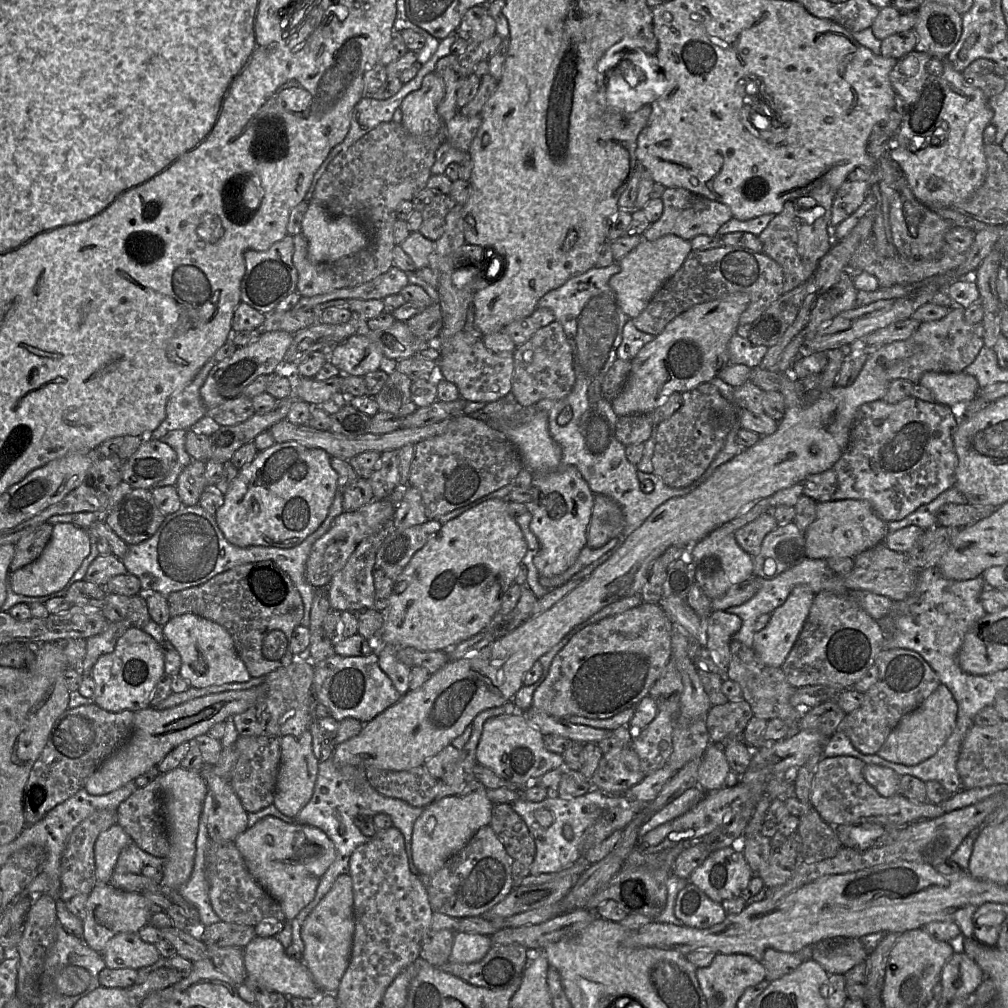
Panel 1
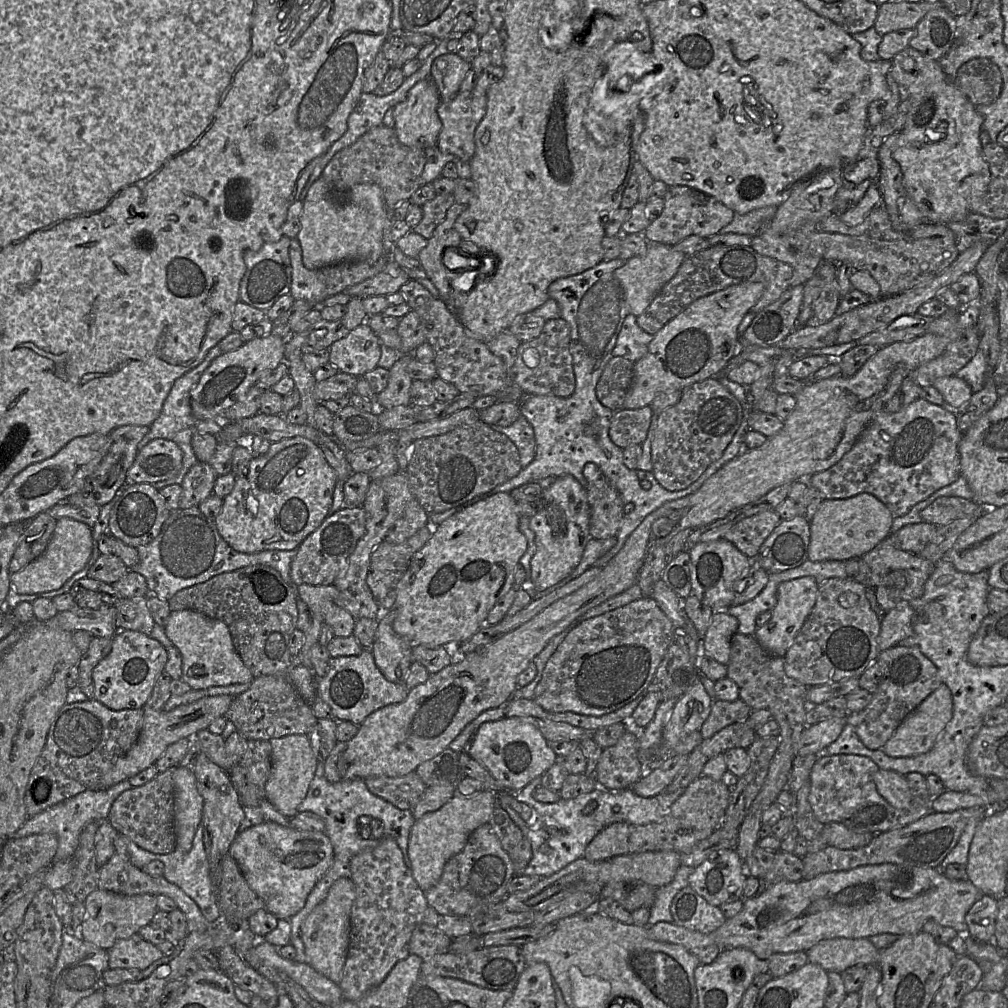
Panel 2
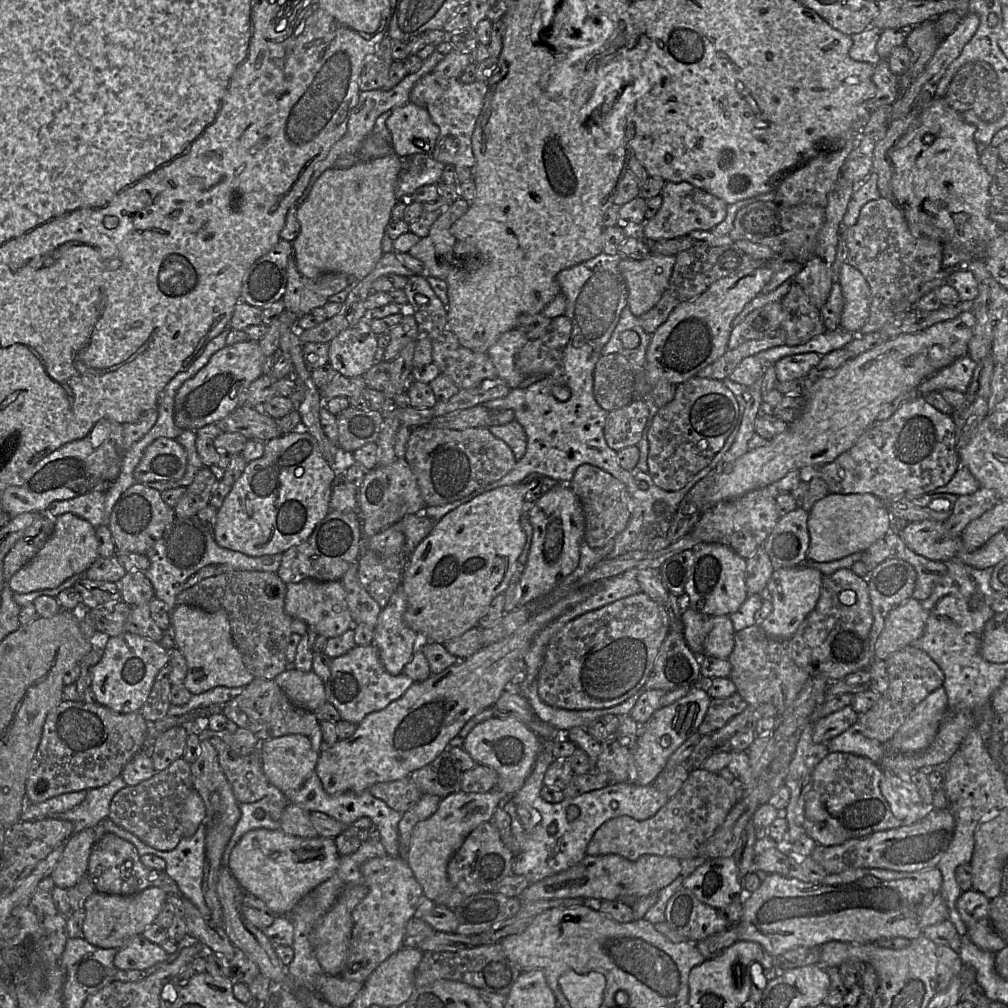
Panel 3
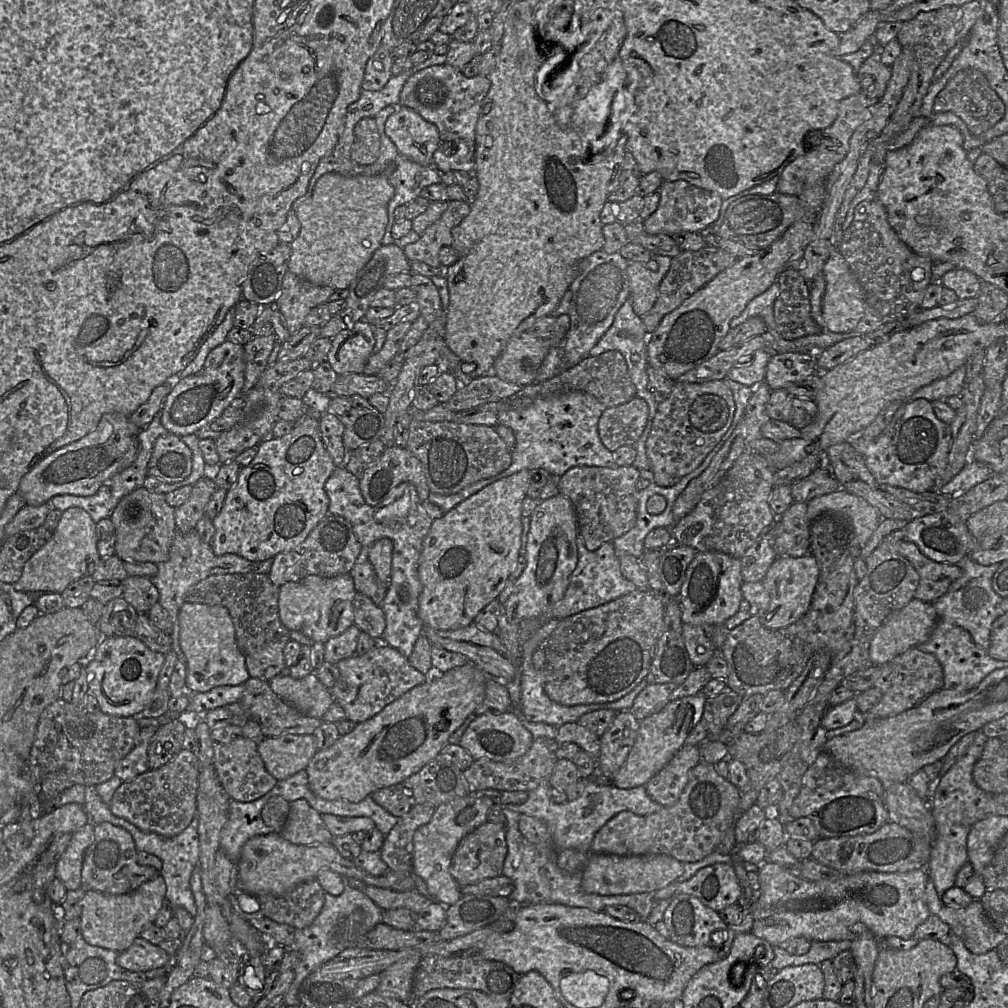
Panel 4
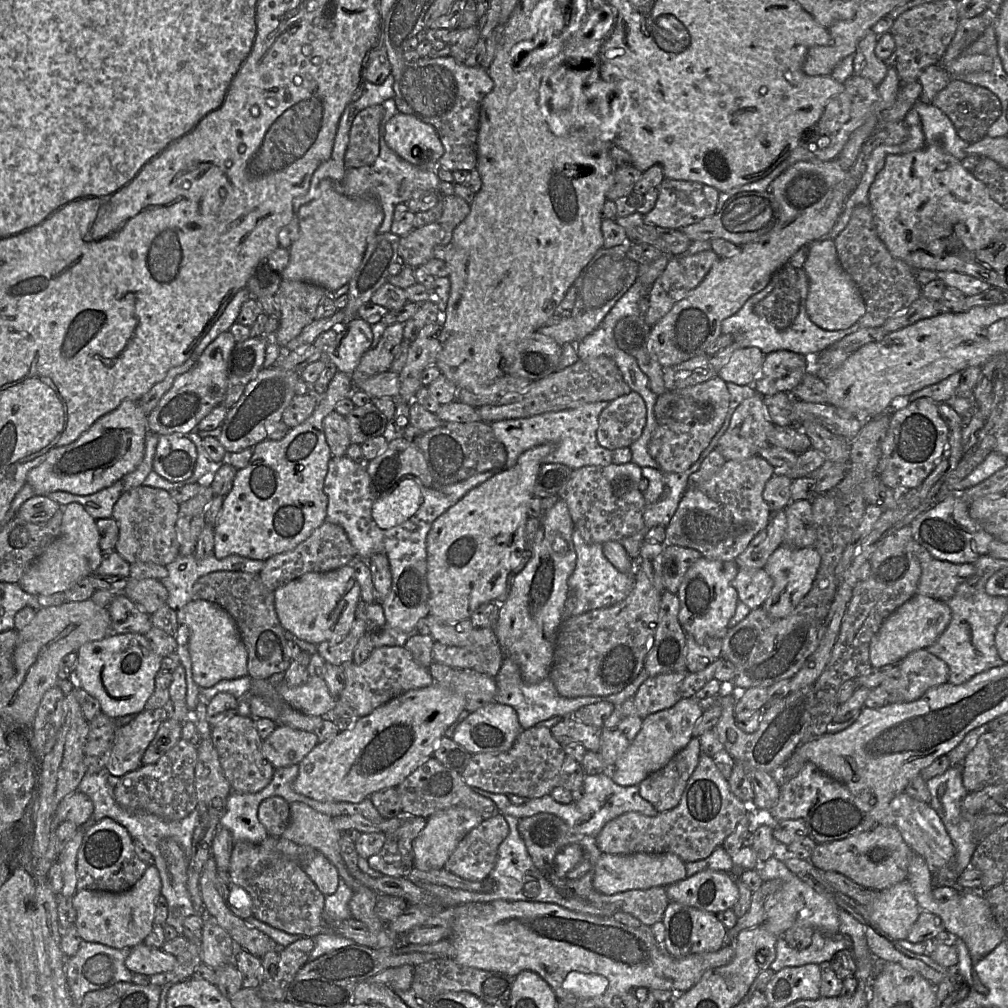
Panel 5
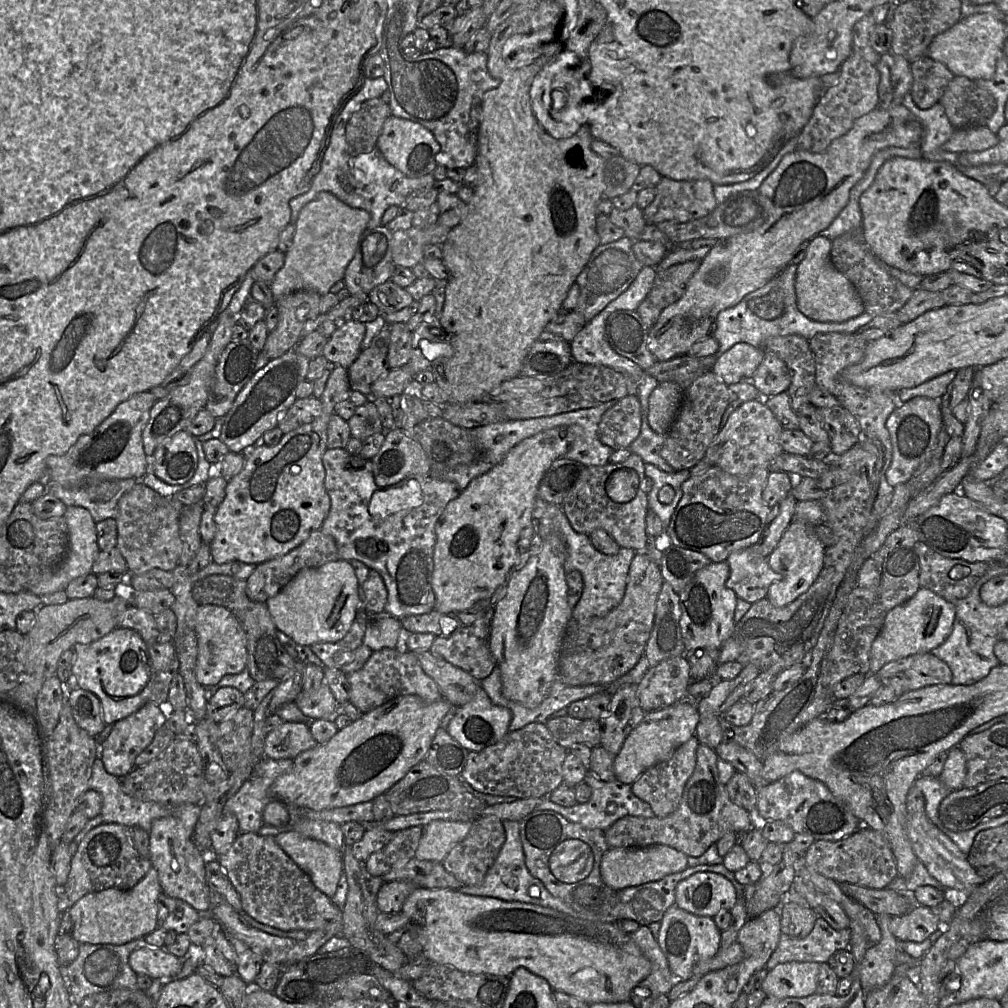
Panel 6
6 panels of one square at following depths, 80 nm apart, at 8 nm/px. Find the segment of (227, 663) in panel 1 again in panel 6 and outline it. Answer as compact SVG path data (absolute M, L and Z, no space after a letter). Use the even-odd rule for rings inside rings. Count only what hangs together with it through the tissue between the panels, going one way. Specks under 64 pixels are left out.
M199 605L194 631L197 636L195 675L201 686L212 687L225 675L238 674L247 667L246 634L228 609L217 605Z

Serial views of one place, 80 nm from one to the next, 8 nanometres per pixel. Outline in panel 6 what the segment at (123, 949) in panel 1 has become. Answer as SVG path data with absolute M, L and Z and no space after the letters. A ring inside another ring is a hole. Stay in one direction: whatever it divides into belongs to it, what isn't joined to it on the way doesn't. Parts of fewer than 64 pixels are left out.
M140 946L129 955L129 964L137 974L162 979L162 985L173 979L183 967L183 958L167 951L166 947Z

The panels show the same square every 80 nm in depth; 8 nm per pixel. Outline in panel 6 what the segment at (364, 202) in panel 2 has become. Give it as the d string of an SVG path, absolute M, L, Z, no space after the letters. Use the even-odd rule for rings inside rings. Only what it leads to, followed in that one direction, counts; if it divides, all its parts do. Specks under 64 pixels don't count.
M327 191L320 192L303 206L295 223L292 245L285 253L284 265L269 285L274 302L299 290L315 291L321 296L327 294L336 282L343 280L369 220L369 212L352 208Z

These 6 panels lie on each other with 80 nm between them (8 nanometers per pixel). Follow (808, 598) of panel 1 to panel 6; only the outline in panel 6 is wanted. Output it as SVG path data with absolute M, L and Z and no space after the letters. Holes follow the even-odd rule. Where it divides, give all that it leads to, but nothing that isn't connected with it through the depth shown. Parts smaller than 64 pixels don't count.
M793 520L777 547L768 557L771 569L782 575L782 580L769 587L767 599L775 607L783 607L805 593L817 579L824 563L825 546L810 524Z

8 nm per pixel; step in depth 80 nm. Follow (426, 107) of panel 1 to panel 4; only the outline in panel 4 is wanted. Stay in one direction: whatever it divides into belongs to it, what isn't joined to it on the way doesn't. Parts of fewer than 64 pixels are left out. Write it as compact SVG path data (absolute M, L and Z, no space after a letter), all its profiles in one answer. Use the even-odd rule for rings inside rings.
M398 106L397 111L386 120L384 130L402 156L422 166L433 165L433 154L439 145L438 129L433 123L408 107Z

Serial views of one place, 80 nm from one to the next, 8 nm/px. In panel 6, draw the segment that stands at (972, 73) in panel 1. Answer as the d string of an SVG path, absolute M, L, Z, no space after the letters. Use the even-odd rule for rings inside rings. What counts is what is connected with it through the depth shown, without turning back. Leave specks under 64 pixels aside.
M963 76L954 77L946 87L939 103L944 107L946 116L955 130L987 126L988 120L996 109L996 101L992 94L986 89L979 87L974 80Z

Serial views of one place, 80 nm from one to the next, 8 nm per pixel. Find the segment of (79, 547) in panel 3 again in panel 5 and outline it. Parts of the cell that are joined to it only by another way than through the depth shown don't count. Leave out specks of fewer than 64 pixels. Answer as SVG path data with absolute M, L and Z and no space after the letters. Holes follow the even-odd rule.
M70 503L61 509L63 517L59 536L31 564L18 583L29 594L49 596L63 593L75 582L91 575L101 562L96 521L78 503Z

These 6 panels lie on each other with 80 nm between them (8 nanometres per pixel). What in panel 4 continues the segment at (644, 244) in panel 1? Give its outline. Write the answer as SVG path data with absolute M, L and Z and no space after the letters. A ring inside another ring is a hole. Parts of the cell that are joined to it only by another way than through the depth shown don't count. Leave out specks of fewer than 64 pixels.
M653 255L647 262L628 263L631 305L639 317L647 314L655 304L659 285L670 268L671 259L668 256Z

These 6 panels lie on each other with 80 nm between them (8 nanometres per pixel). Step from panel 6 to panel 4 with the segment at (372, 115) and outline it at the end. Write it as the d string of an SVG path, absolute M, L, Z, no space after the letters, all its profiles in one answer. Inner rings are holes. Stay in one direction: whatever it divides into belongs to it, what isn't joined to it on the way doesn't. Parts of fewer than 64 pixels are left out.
M365 117L354 127L354 141L351 149L351 159L359 166L374 163L380 155L380 136L376 119Z

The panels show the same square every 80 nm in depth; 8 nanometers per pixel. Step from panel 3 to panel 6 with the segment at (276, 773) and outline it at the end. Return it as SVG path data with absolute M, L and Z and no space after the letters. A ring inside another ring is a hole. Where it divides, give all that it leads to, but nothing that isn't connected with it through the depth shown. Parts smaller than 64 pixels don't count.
M283 722L266 735L264 756L271 759L294 759L316 745L307 722Z

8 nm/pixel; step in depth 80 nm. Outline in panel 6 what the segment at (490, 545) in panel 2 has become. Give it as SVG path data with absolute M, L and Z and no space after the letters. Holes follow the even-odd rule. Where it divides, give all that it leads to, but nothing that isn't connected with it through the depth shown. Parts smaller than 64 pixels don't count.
M572 424L545 430L522 440L507 453L501 463L474 478L457 498L447 504L435 526L436 543L431 580L435 610L456 616L480 600L491 599L513 566L519 562L521 554L532 544L532 512L542 477L556 459L564 457L582 431L580 425Z

